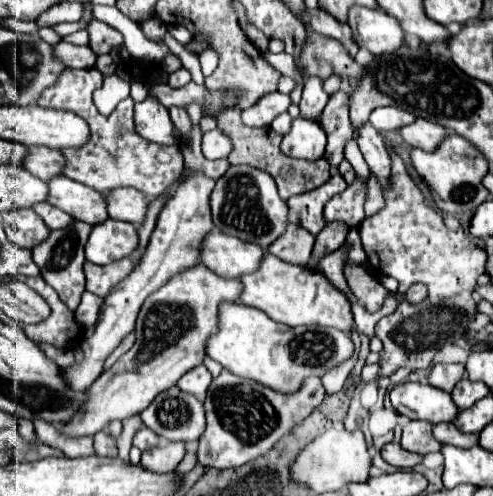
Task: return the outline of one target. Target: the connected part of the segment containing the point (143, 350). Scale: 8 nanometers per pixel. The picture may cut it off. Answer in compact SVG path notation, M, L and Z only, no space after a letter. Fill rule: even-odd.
M203 264L173 276L145 300L135 328L137 342L111 370L91 384L89 400L79 414L63 424L63 432L69 436L93 436L111 420L125 420L145 410L157 394L169 390L185 372L203 364L207 340L219 330L219 304L239 302L241 292L243 284L239 278L221 278Z

